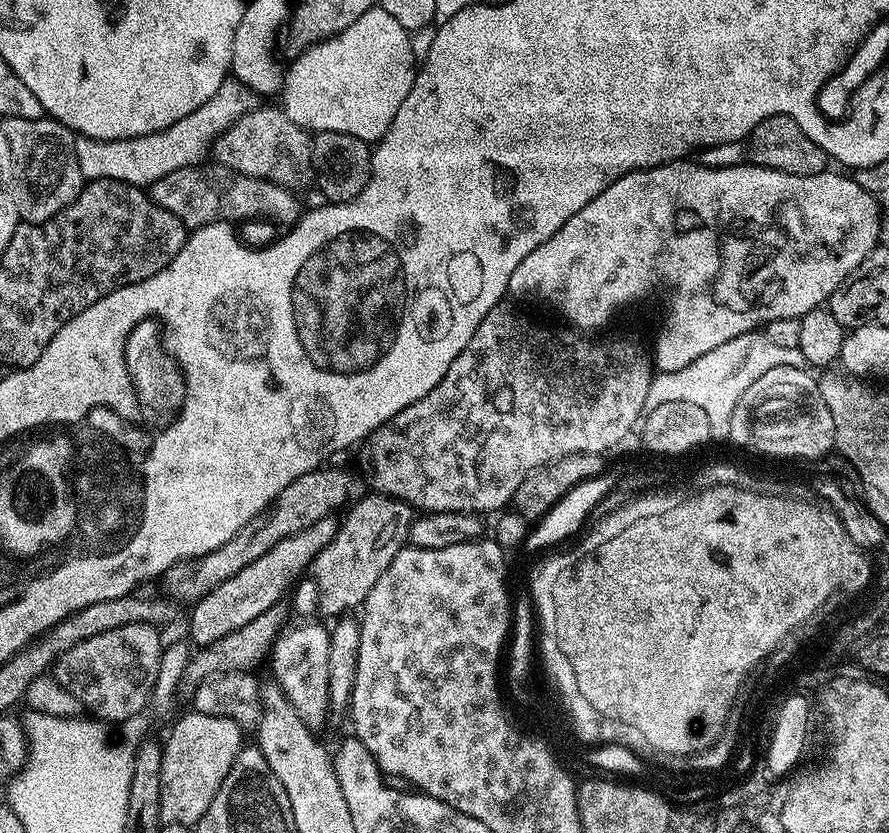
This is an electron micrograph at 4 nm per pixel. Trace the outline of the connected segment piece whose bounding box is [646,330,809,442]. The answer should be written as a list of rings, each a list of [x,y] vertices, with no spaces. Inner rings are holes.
[[[763,331],[747,332],[738,338],[730,338],[730,342],[722,342],[722,346],[714,346],[710,354],[702,354],[702,358],[694,358],[690,366],[682,366],[682,370],[661,372],[653,375],[650,382],[650,394],[646,394],[648,408],[662,406],[662,402],[690,402],[698,406],[710,421],[712,440],[722,442],[728,440],[730,434],[730,418],[734,418],[734,406],[738,406],[738,398],[777,366],[794,366],[807,369],[806,358],[802,358],[802,350],[790,350],[770,342]]]

